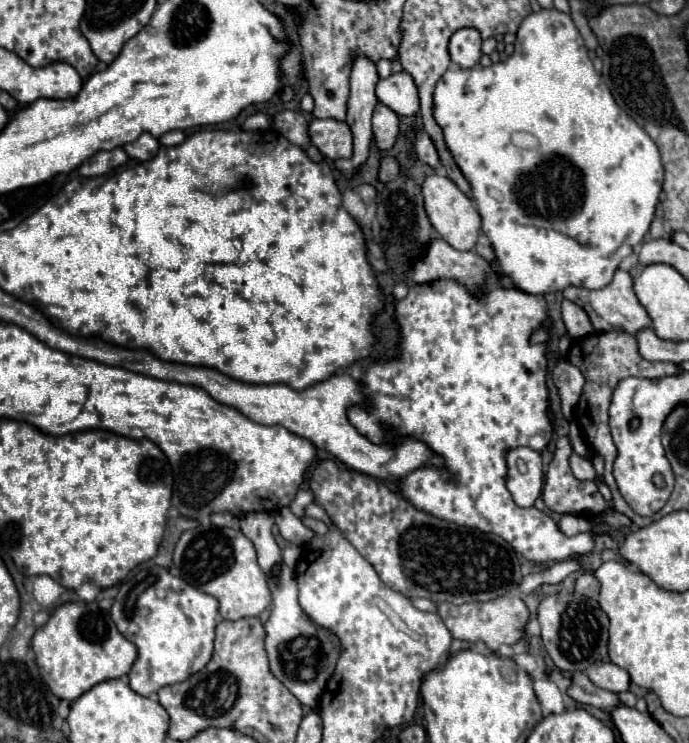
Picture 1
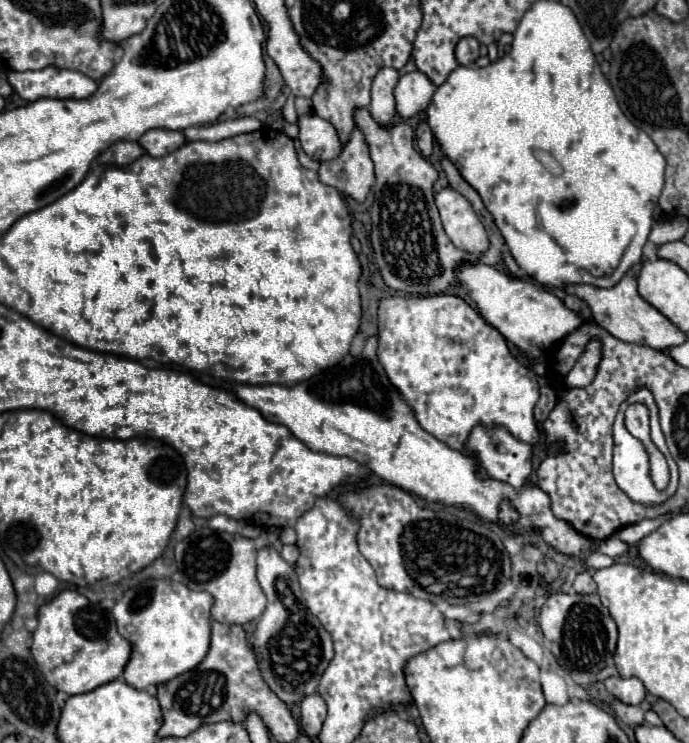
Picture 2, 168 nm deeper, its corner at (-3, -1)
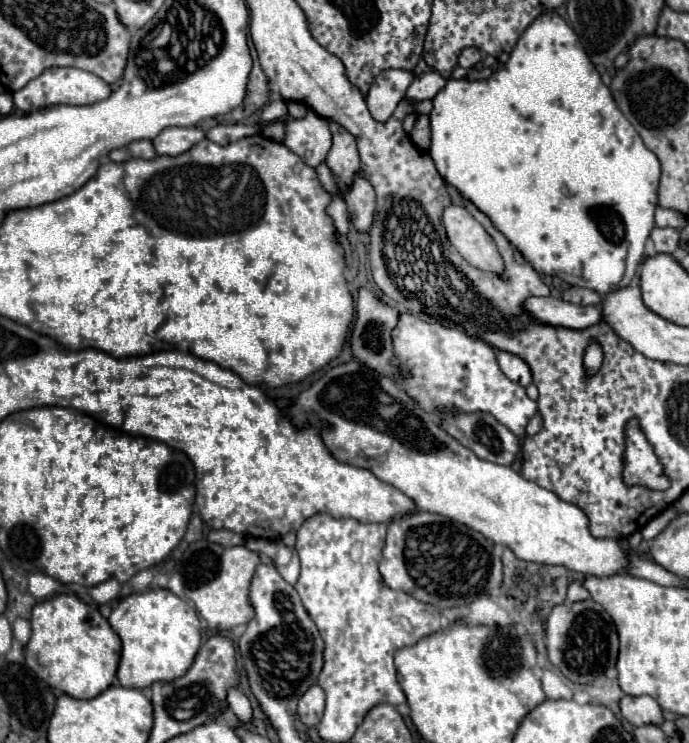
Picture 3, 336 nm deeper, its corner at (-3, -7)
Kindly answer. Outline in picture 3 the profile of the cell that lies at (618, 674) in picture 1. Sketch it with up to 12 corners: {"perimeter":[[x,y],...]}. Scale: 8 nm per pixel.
{"perimeter":[[624,696],[622,716],[634,724],[660,724],[662,710],[650,696]]}

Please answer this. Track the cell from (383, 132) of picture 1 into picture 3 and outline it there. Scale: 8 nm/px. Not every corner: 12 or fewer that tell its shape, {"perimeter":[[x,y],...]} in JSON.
{"perimeter":[[390,68],[378,74],[366,96],[372,118],[394,114],[414,76]]}

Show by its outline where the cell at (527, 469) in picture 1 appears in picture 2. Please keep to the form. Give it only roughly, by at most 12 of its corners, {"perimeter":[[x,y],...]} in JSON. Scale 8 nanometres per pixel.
{"perimeter":[[474,426],[464,448],[488,476],[522,488],[532,446],[504,426]]}

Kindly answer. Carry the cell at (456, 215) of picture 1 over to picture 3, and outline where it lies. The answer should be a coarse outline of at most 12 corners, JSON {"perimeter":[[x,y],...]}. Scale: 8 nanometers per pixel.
{"perimeter":[[444,210],[450,244],[466,262],[502,274],[504,262],[478,220]]}

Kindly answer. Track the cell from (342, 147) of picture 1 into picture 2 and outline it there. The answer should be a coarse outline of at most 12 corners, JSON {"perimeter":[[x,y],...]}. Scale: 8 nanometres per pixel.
{"perimeter":[[314,112],[300,116],[298,140],[312,160],[334,160],[342,144]]}

